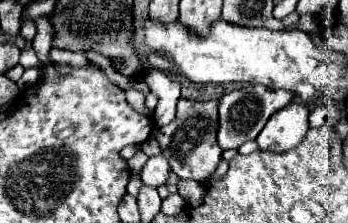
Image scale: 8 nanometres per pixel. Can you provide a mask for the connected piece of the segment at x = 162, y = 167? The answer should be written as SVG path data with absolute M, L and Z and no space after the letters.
M160 153L160 155L154 155L148 159L148 163L142 167L140 171L140 177L142 177L142 183L146 185L154 185L154 187L160 187L166 183L170 175L170 163L168 159Z

